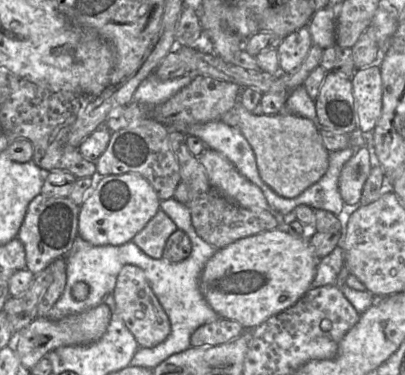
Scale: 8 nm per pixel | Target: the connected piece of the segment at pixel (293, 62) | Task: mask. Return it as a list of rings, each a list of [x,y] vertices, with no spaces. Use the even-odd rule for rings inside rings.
[[[307,25],[285,36],[277,47],[280,73],[296,70],[306,58],[312,45]]]

